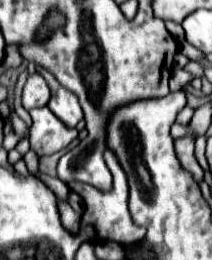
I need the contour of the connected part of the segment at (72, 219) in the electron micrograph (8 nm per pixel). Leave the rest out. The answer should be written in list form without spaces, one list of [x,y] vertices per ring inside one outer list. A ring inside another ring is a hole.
[[[59,203],[59,213],[61,213],[61,221],[63,221],[63,225],[67,227],[67,231],[79,233],[79,229],[81,229],[81,225],[79,225],[81,215],[75,213],[67,203]]]

